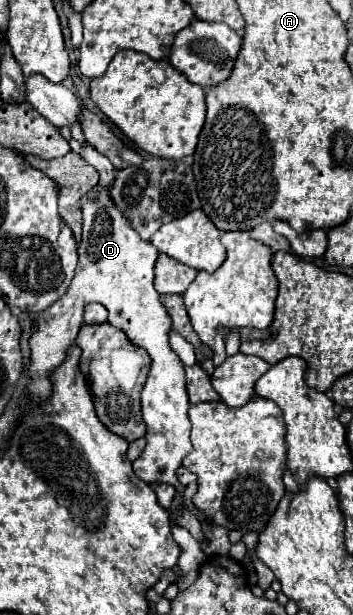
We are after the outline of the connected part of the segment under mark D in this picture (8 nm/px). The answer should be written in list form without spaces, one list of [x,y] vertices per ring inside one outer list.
[[[108,189],[100,193],[96,201],[82,197],[84,233],[78,249],[78,267],[68,291],[52,303],[48,309],[34,317],[36,331],[28,339],[30,365],[28,365],[28,401],[40,405],[52,393],[50,375],[66,359],[66,351],[74,345],[82,325],[84,305],[90,301],[102,303],[108,311],[108,321],[122,329],[132,345],[148,351],[152,365],[142,389],[142,415],[148,425],[146,449],[140,459],[134,461],[134,473],[146,483],[170,483],[176,485],[176,469],[182,465],[184,455],[190,451],[190,421],[188,421],[188,393],[184,363],[172,351],[168,335],[172,331],[172,319],[166,307],[160,303],[160,295],[154,289],[154,263],[158,251],[150,241],[142,241],[140,235],[122,219],[122,213],[110,203]]]

